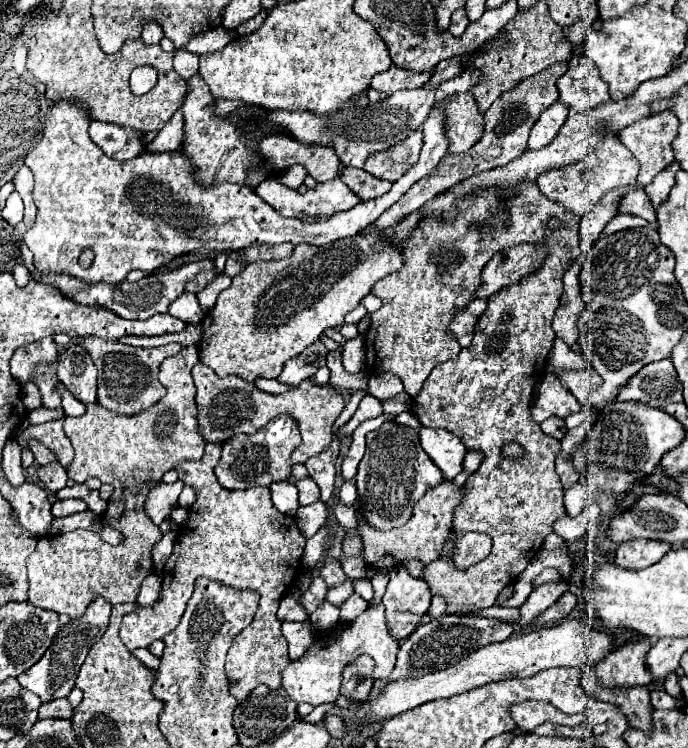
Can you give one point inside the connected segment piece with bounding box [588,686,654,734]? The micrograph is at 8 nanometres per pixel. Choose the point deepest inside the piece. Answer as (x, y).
(635, 704)

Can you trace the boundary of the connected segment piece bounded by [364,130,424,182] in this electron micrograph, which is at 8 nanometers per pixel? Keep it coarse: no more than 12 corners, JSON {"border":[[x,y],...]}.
{"border":[[424,134],[370,156],[364,170],[394,182],[418,162]]}

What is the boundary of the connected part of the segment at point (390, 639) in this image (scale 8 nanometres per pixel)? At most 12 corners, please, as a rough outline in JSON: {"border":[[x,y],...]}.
{"border":[[384,606],[340,622],[336,642],[322,634],[282,674],[300,704],[340,694],[342,668],[360,654],[388,678],[400,642]]}

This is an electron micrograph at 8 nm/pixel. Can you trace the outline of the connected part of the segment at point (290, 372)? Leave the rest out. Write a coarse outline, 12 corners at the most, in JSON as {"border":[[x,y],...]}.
{"border":[[320,340],[284,364],[278,382],[300,386],[326,366]]}

